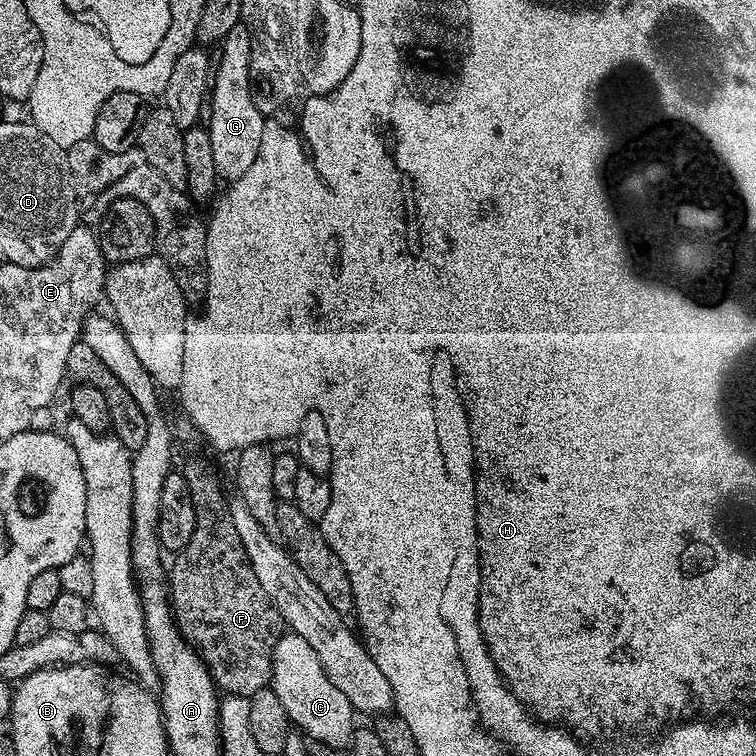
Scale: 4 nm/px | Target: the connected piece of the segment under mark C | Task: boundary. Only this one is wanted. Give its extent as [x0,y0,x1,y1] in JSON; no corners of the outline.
[270,631,354,750]

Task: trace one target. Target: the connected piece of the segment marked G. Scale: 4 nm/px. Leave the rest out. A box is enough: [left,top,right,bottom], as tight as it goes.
[206,23,266,182]

